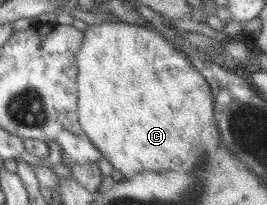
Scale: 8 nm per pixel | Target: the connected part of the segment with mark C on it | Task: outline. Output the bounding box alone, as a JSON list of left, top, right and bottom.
[76,22,218,177]

